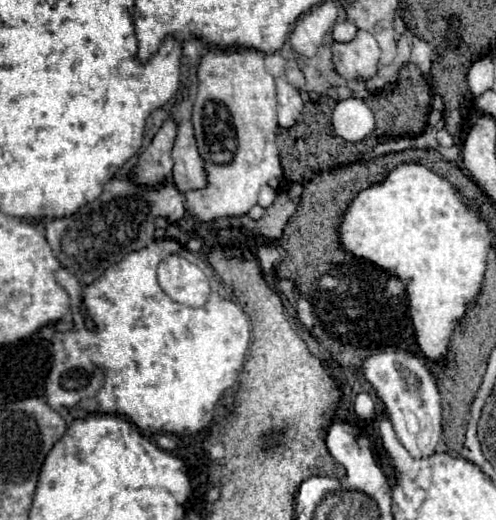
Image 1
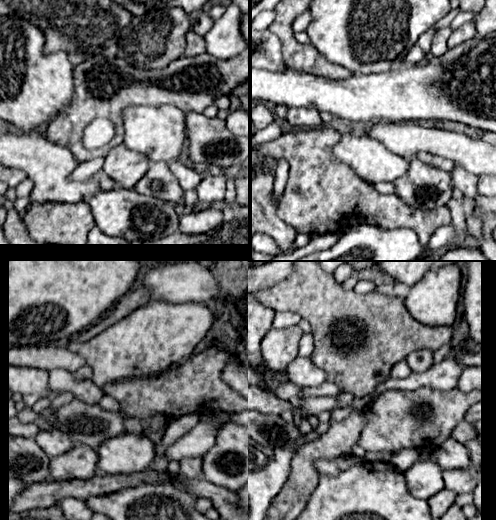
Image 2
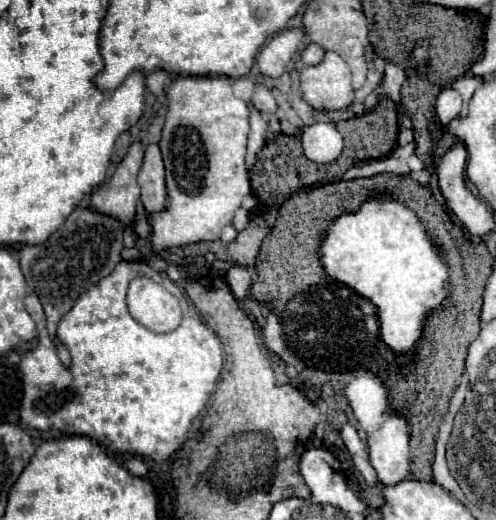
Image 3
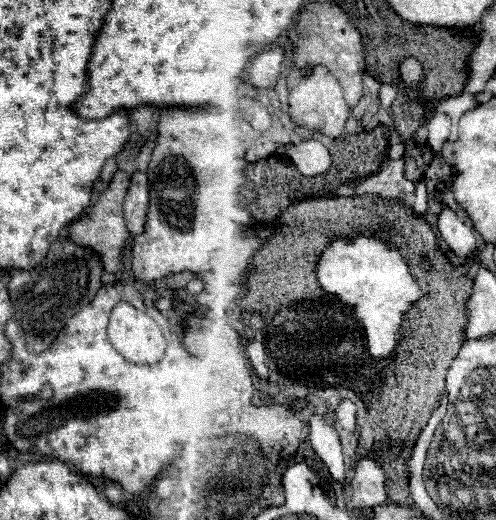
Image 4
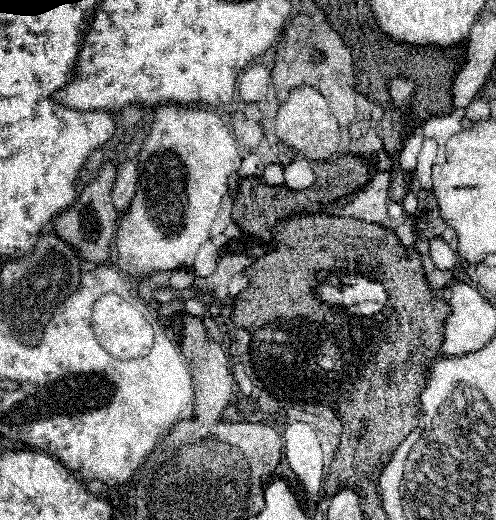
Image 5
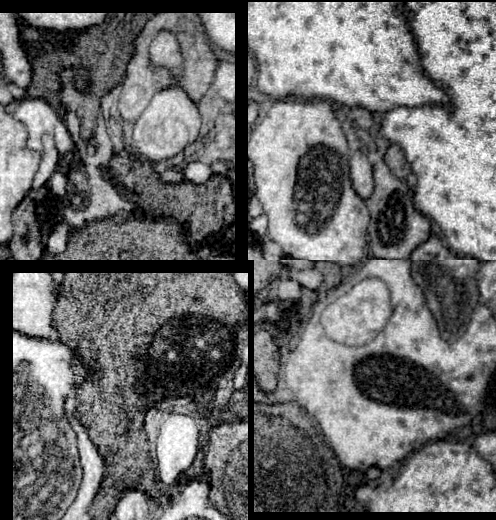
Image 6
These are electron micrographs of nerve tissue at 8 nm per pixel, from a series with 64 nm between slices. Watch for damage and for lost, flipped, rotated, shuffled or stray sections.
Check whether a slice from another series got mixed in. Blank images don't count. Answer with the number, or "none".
2

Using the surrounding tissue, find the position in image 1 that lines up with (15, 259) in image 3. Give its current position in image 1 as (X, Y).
(45, 235)

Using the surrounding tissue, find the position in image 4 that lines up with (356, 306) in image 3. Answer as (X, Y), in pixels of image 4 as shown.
(341, 322)

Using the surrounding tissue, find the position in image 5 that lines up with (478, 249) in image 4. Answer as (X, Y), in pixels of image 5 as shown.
(464, 269)

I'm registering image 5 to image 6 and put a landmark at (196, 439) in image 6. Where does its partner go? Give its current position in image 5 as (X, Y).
(284, 444)

